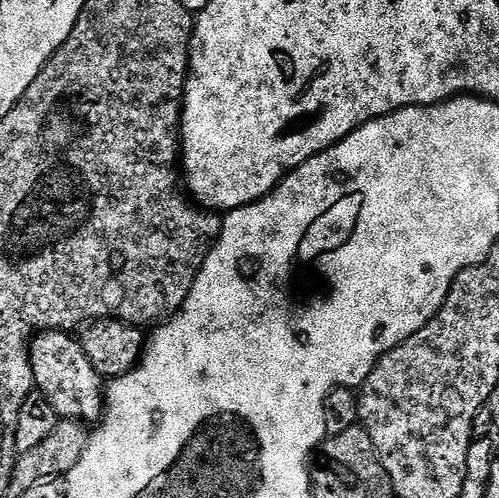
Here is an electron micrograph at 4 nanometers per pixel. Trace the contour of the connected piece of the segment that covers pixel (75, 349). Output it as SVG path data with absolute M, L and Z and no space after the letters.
M41 331L31 340L28 356L32 366L32 382L39 394L48 398L57 416L81 421L99 420L103 416L106 387L94 365L90 365L90 357L86 357L79 338L66 331Z

